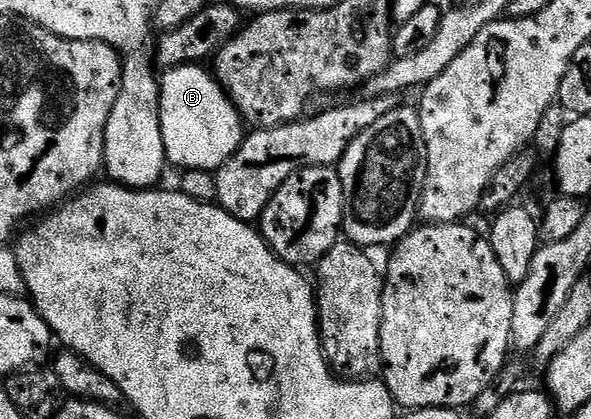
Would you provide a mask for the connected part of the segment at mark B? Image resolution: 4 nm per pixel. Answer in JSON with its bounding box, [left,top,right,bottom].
[159,65,245,171]

